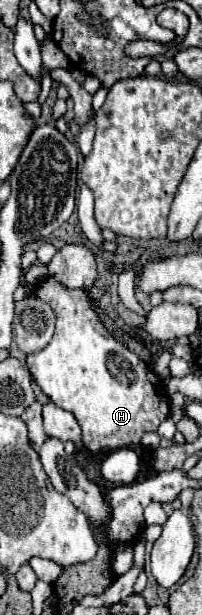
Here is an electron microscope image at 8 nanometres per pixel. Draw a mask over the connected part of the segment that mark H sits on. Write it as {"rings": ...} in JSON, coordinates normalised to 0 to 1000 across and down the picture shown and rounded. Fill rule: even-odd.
{"rings":[[[233,450],[203,463],[173,467],[173,483],[243,493],[282,512],[282,535],[252,551],[252,558],[163,577],[134,577],[134,597],[203,629],[203,636],[302,665],[351,668],[401,694],[411,720],[441,733],[490,737],[510,727],[530,730],[589,730],[589,727],[649,727],[698,717],[698,711],[728,701],[777,701],[787,688],[817,685],[847,672],[837,649],[817,646],[817,633],[777,629],[787,616],[757,610],[757,603],[708,590],[668,574],[649,574],[629,564],[609,564],[589,554],[559,551],[559,545],[510,532],[460,499],[480,496],[431,483],[411,470],[332,470],[322,463],[282,460],[262,450]]]}

